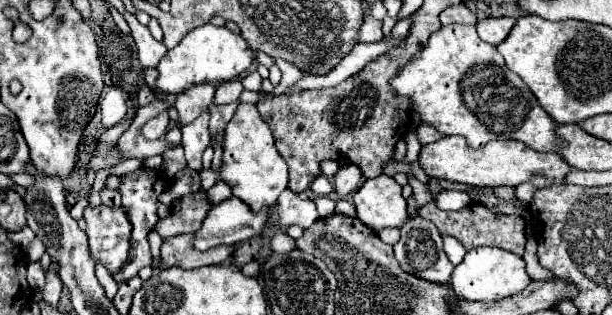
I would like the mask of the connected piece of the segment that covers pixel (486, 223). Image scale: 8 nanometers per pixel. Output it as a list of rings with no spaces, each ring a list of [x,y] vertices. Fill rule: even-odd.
[[[429,201],[427,205],[423,205],[419,209],[419,215],[433,221],[441,235],[449,235],[461,241],[461,245],[467,251],[479,245],[489,245],[489,247],[501,247],[501,249],[513,251],[517,255],[525,253],[525,221],[519,215],[493,215],[489,213],[487,207],[481,207],[479,203],[471,203],[459,211],[443,211],[437,207],[435,201]]]

